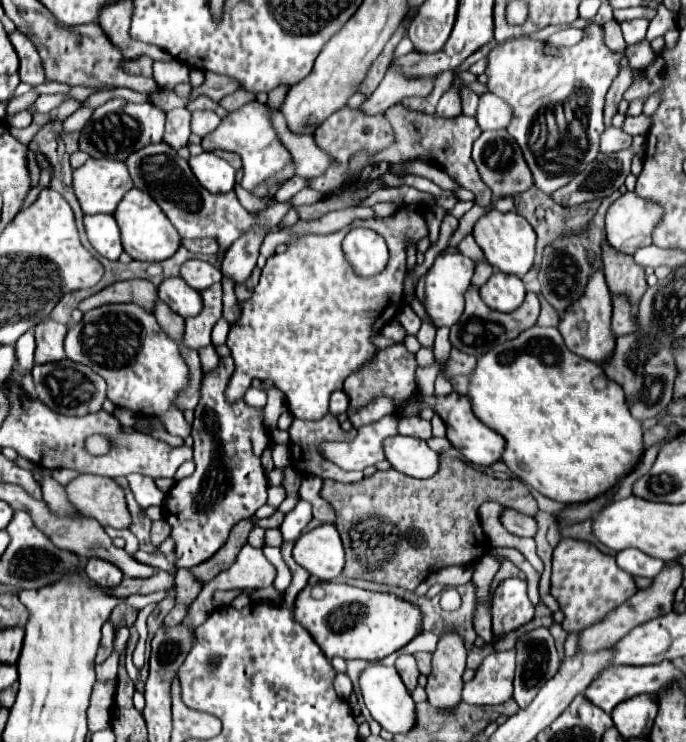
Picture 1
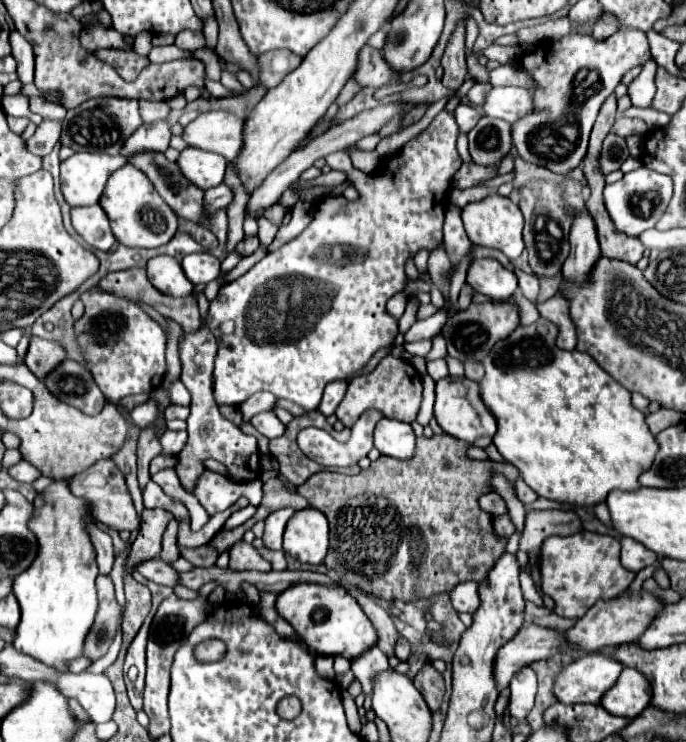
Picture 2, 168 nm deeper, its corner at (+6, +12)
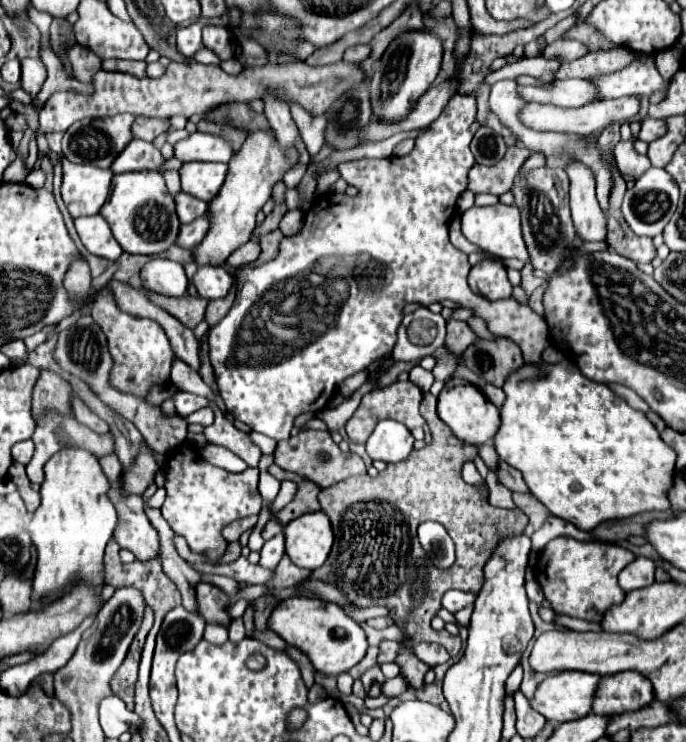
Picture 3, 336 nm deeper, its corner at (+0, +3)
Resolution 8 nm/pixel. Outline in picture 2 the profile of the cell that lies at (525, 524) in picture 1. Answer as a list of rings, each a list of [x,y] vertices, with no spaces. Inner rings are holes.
[[[541,510],[531,512],[525,520],[525,534],[521,542],[531,542],[531,550],[523,550],[525,554],[541,548],[543,540],[549,536],[571,536],[583,530],[581,518],[573,510]]]

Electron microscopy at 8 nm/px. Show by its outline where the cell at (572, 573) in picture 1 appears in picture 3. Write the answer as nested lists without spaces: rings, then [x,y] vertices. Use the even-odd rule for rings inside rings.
[[[557,537],[549,541],[539,553],[535,567],[535,579],[543,587],[543,593],[555,613],[599,623],[609,605],[621,603],[625,591],[617,583],[619,571],[629,565],[635,555],[619,545],[611,543],[585,543],[571,537]]]

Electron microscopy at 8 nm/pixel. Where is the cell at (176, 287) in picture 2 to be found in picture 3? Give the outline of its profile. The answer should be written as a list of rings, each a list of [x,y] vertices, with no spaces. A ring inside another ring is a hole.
[[[155,257],[141,269],[141,281],[143,287],[167,297],[185,297],[189,279],[183,271],[183,265],[165,259]]]

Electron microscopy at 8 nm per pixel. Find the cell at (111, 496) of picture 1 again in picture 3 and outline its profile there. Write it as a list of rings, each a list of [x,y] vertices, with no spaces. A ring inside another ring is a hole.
[[[113,455],[109,457],[103,457],[101,461],[101,469],[103,473],[107,475],[109,479],[109,491],[107,491],[107,497],[111,499],[111,503],[115,505],[117,509],[117,527],[115,527],[115,533],[113,533],[113,539],[119,543],[119,547],[123,549],[129,549],[131,553],[135,553],[135,557],[139,561],[149,561],[149,559],[155,559],[157,553],[159,553],[159,537],[157,537],[157,531],[151,527],[147,515],[143,513],[143,499],[139,495],[131,495],[131,493],[125,493],[123,489],[123,467],[119,463],[119,459]]]

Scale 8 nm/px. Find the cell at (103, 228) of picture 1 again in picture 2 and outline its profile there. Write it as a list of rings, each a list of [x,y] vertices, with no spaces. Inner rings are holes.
[[[99,204],[83,206],[83,208],[71,208],[71,222],[73,222],[75,232],[91,248],[107,252],[115,244],[115,236],[111,232],[109,218]]]

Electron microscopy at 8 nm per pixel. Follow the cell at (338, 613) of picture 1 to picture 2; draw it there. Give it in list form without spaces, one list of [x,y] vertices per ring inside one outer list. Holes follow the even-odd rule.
[[[297,584],[287,588],[277,596],[275,610],[285,618],[295,632],[303,638],[313,654],[343,656],[347,660],[359,656],[367,648],[375,646],[377,632],[365,612],[359,608],[353,596],[337,586],[317,586],[317,584]]]

